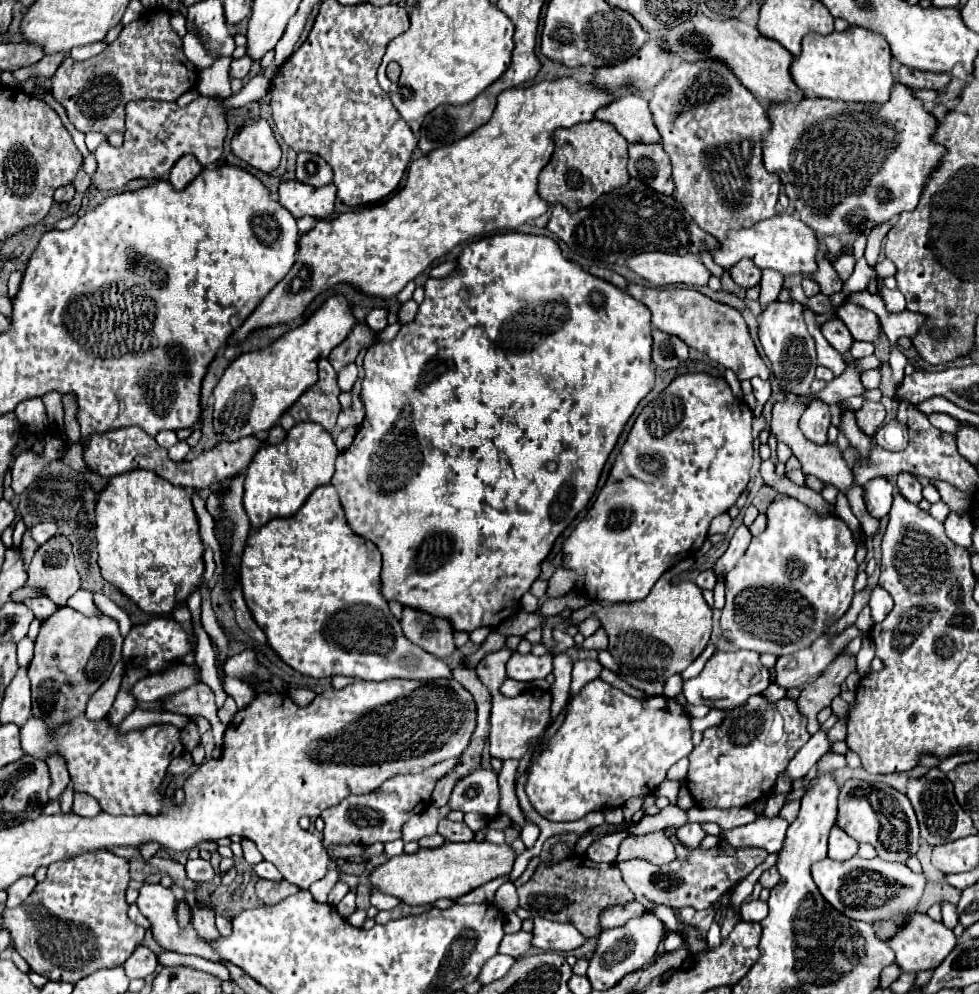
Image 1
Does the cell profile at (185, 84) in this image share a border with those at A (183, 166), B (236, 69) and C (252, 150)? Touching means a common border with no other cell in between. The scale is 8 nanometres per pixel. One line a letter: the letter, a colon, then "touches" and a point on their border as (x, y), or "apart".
A: apart
B: apart
C: apart

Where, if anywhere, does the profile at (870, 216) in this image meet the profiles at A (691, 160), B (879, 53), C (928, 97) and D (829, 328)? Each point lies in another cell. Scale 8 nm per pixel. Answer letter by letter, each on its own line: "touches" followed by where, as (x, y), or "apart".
A: touches (762, 149)
B: touches (854, 101)
C: touches (921, 101)
D: apart

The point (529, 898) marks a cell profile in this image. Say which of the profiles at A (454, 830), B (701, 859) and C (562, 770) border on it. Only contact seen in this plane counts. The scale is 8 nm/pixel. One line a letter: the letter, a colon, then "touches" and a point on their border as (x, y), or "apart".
A: apart
B: touches (623, 880)
C: apart

